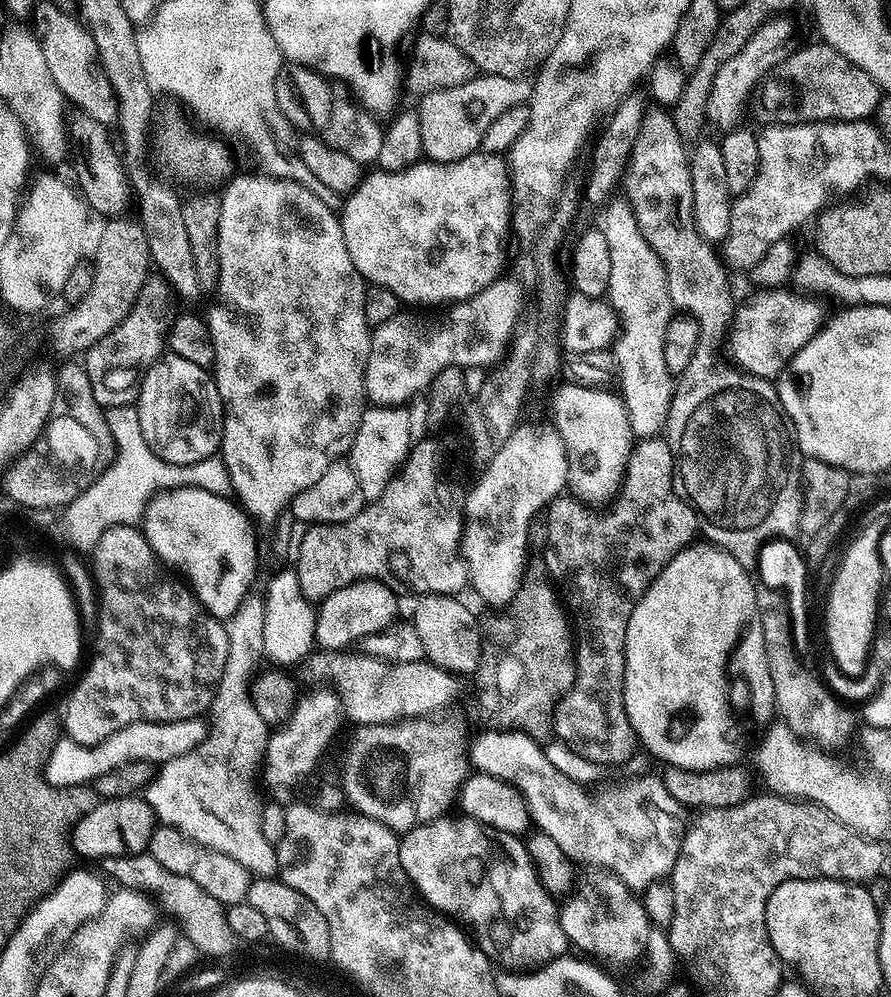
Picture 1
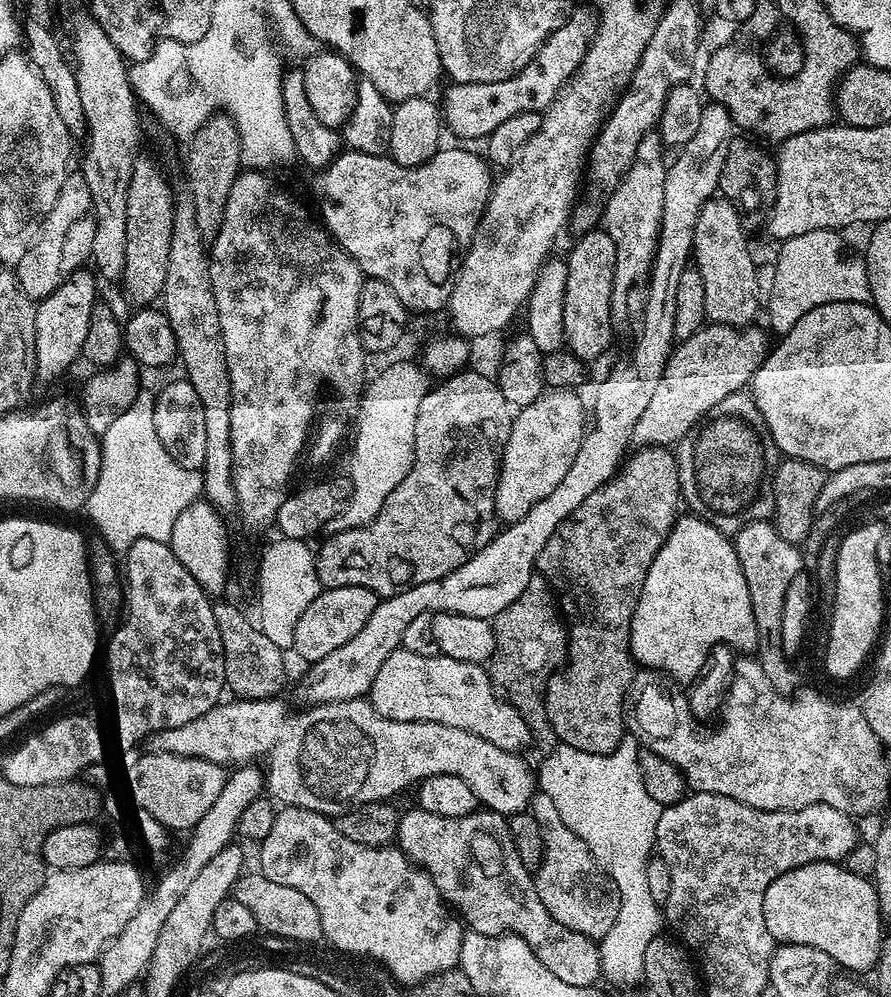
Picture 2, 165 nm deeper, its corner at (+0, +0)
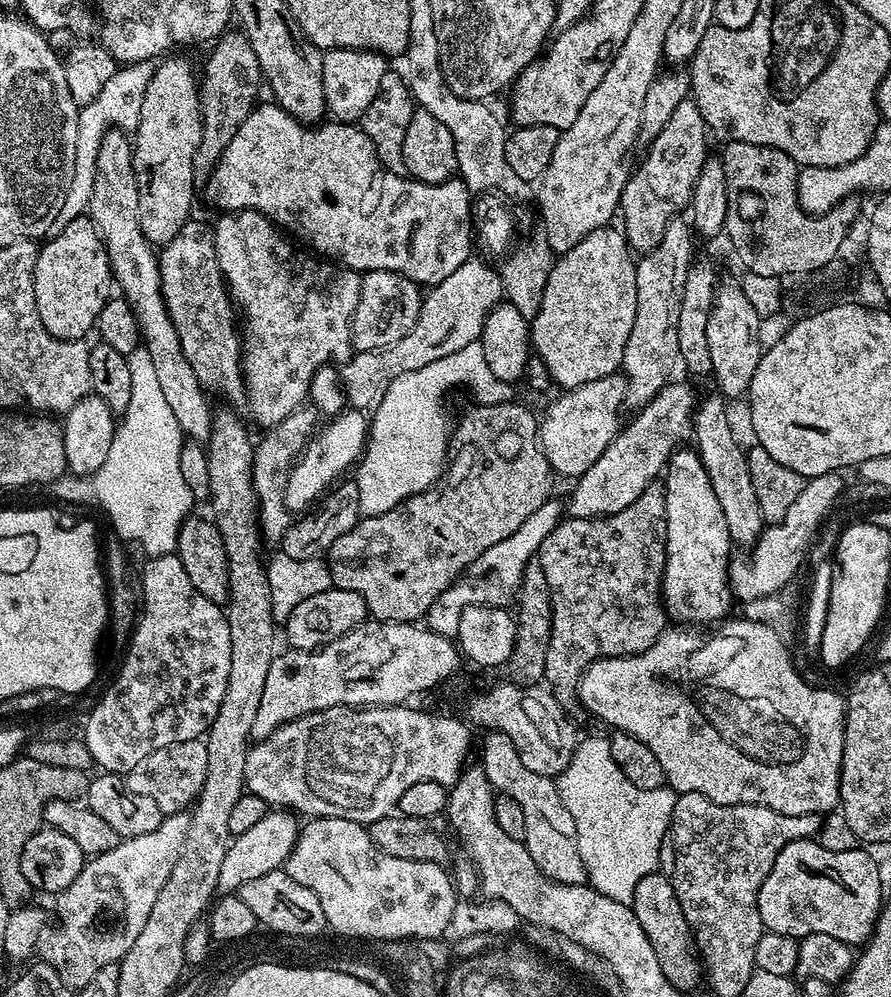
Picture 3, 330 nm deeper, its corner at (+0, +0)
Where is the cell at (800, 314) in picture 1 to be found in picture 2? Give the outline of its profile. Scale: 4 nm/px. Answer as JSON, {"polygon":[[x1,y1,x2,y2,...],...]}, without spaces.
{"polygon":[[709,323,692,337,679,341,672,349,672,357,666,362,666,370,646,406,646,411,643,412,642,418,638,418,638,426,634,426,632,444,636,446,679,445,681,443,679,440,688,431,691,433,709,413,715,410,718,402,722,402,730,394,747,389,751,385,753,374,760,369,770,351,769,333,764,328,765,333,756,327,732,328,728,324]]}

